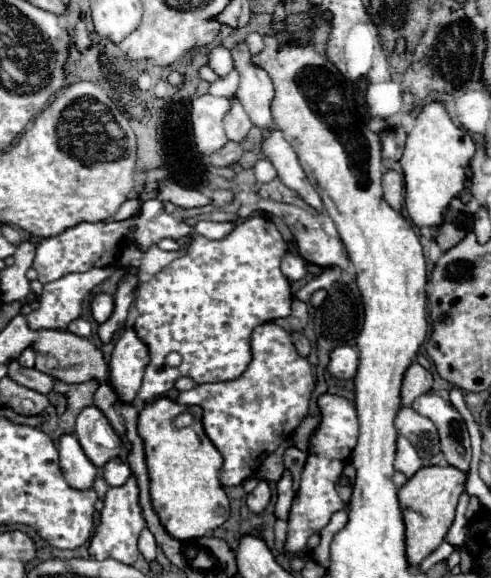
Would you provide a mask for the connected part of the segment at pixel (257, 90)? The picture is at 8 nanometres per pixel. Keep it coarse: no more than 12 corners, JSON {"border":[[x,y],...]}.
{"border":[[246,44],[232,50],[240,72],[236,98],[254,126],[274,130],[270,76]]}

